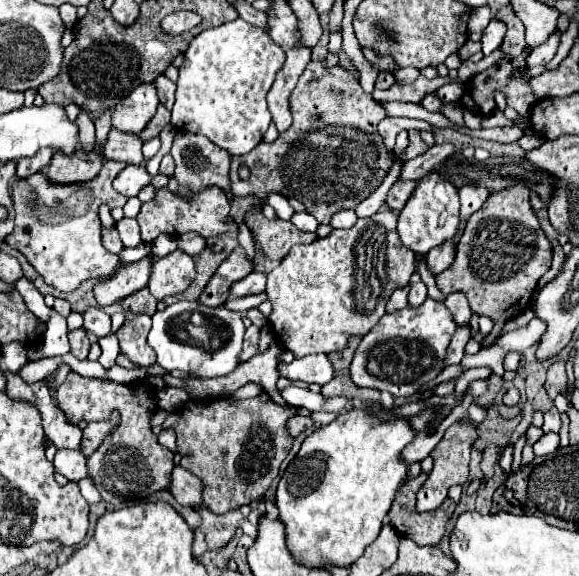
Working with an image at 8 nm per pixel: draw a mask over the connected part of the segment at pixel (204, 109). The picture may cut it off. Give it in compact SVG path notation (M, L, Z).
M243 19L201 31L185 51L183 65L179 67L171 125L179 131L205 135L233 155L249 153L271 123L265 95L283 61L285 51L263 29Z

